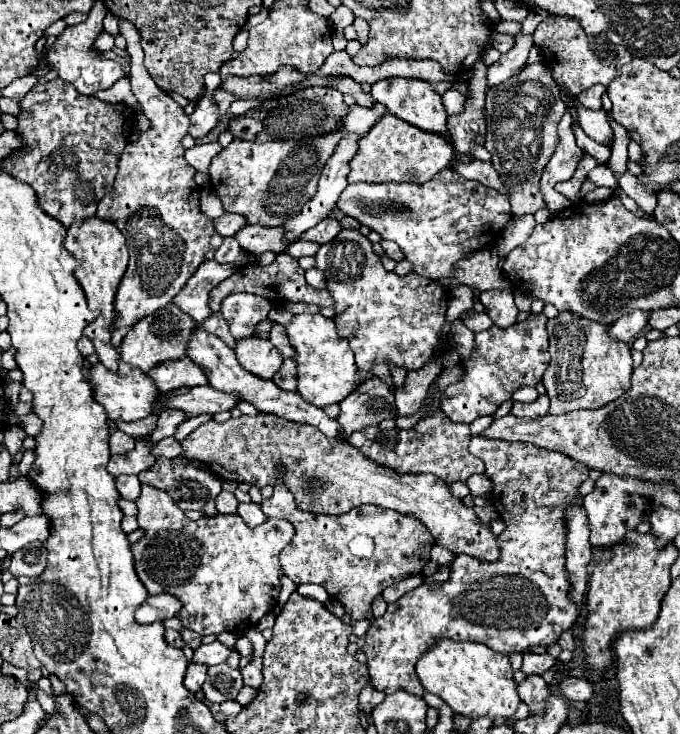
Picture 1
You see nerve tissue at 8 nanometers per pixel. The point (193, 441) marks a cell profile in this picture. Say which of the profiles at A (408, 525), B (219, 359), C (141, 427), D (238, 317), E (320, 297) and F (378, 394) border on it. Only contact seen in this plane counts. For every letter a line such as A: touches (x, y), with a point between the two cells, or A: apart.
A: touches (356, 506)
B: touches (296, 421)
C: apart
D: apart
E: apart
F: touches (339, 439)

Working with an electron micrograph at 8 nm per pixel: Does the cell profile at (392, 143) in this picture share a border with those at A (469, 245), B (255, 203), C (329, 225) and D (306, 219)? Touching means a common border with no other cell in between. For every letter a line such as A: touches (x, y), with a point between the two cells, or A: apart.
A: touches (400, 182)
B: touches (375, 124)
C: apart
D: touches (350, 160)

